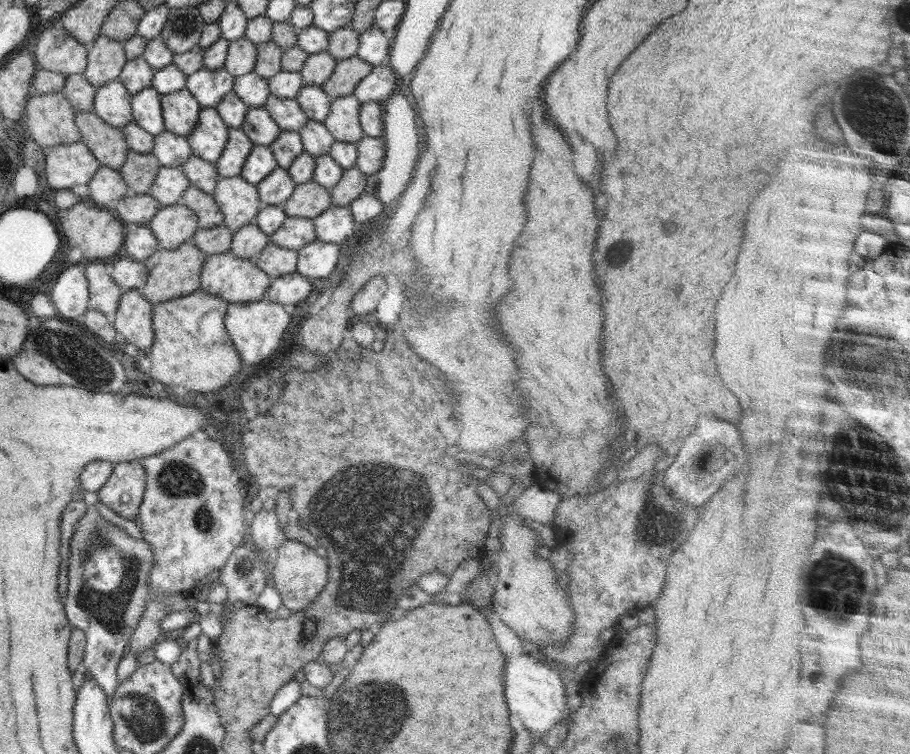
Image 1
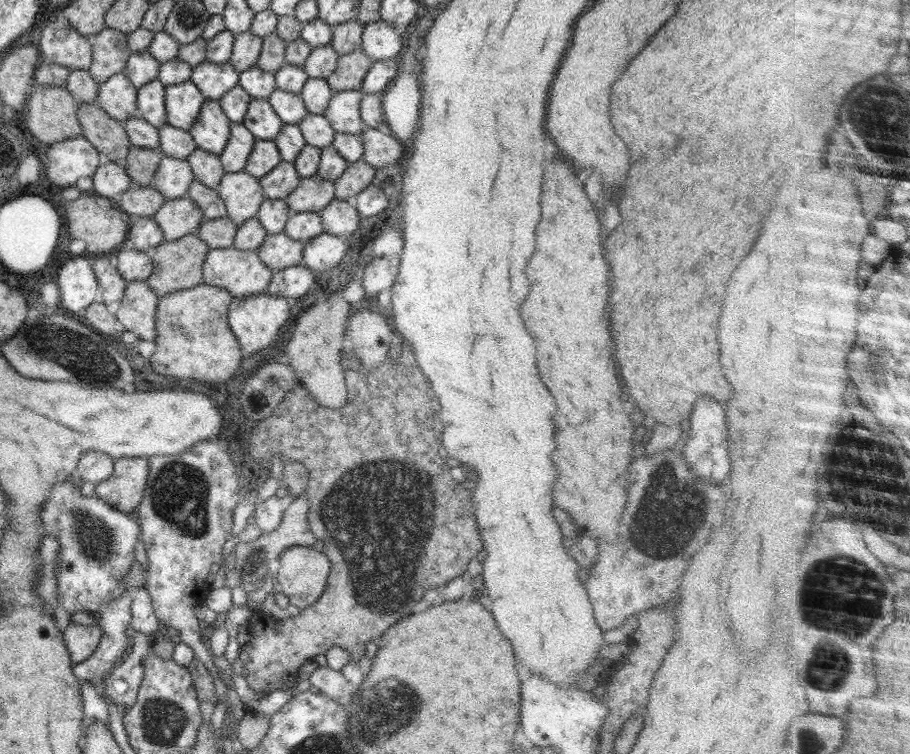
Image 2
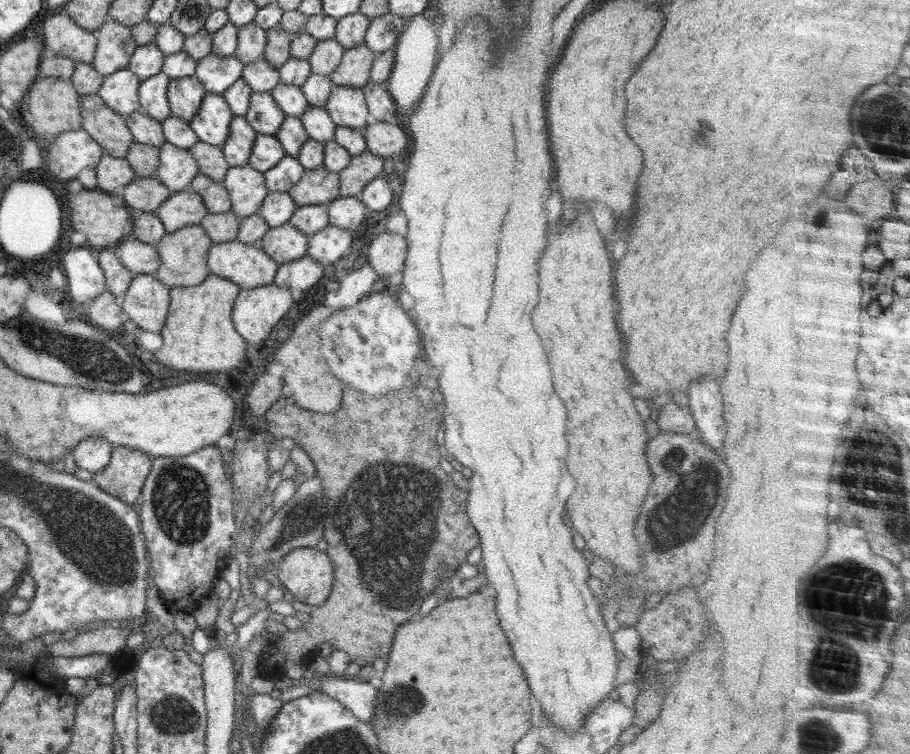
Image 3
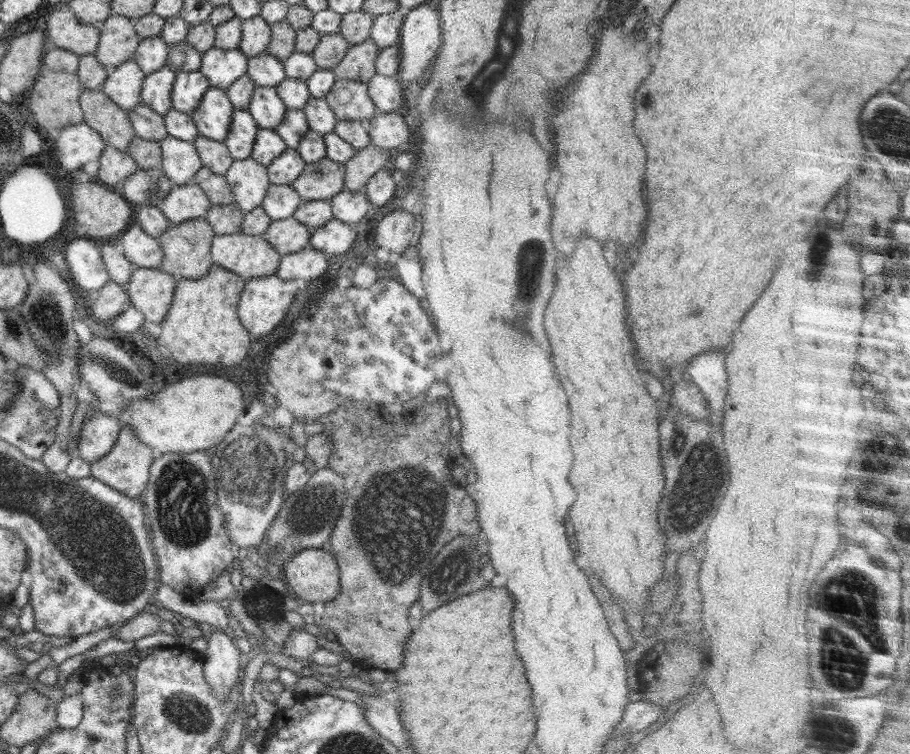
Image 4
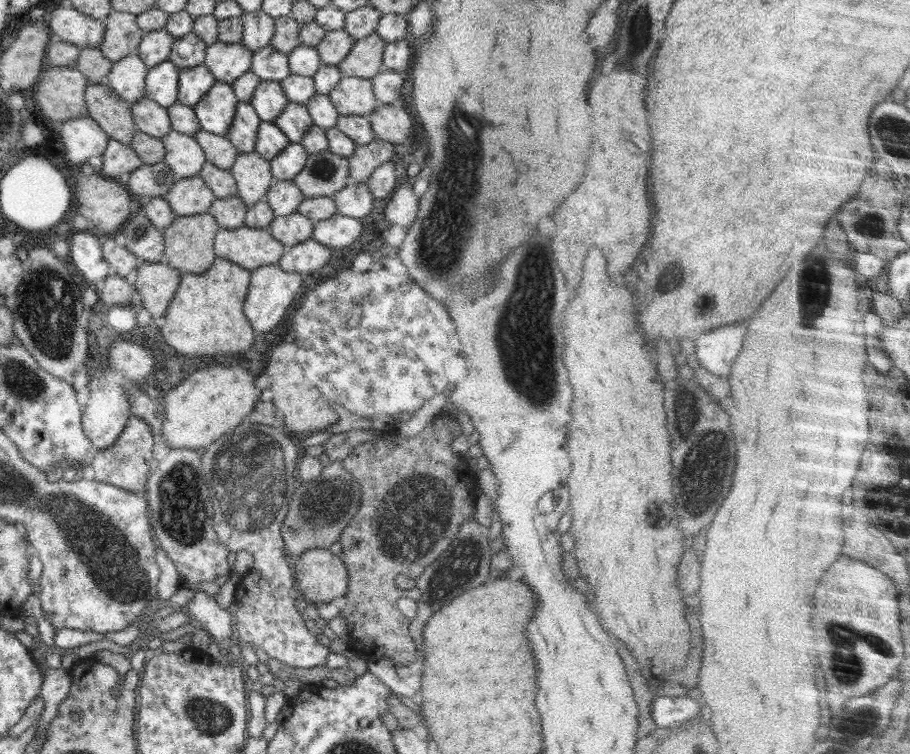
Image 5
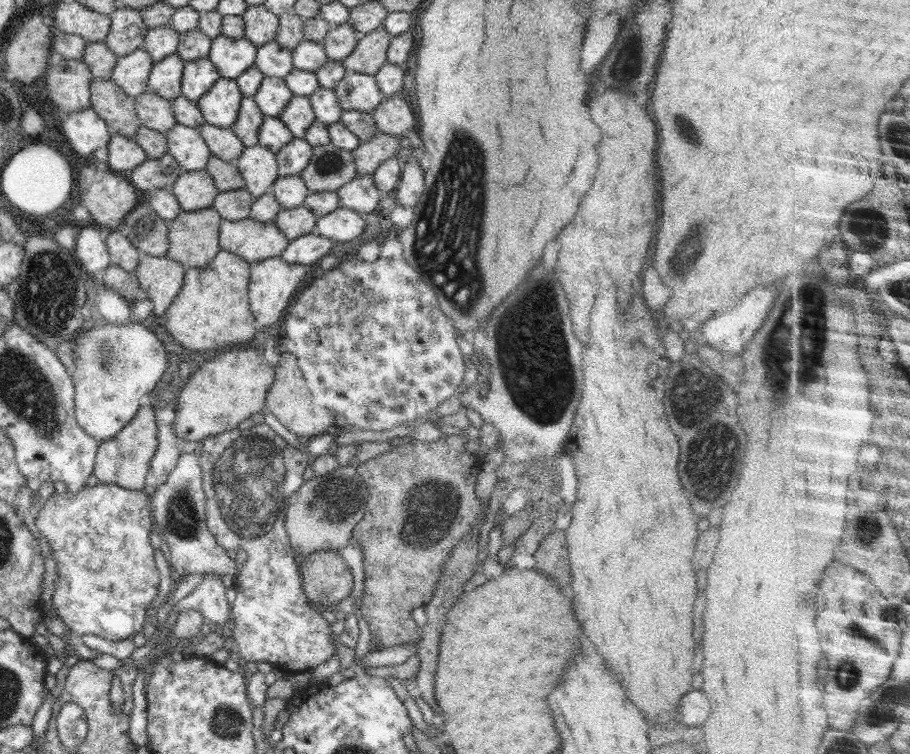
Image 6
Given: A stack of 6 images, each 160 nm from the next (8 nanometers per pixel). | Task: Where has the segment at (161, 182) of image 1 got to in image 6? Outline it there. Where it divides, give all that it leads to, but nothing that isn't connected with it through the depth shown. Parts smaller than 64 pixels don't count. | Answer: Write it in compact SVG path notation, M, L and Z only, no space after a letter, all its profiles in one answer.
M175 123L165 133L169 153L184 171L205 170L212 154L199 130Z

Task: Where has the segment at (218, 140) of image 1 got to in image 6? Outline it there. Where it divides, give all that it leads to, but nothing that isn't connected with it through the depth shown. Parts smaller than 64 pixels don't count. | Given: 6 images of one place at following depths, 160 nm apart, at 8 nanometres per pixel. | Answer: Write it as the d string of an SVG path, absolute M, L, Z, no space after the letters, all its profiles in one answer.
M220 77L197 100L197 105L206 123L226 129L236 122L242 97L235 79Z

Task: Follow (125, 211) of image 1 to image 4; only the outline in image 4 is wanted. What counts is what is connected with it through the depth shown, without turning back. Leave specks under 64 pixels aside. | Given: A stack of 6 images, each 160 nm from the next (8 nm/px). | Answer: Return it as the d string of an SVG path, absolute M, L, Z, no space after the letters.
M160 168L139 169L136 173L124 179L122 196L134 206L153 205L160 207L173 187L173 182L164 175Z

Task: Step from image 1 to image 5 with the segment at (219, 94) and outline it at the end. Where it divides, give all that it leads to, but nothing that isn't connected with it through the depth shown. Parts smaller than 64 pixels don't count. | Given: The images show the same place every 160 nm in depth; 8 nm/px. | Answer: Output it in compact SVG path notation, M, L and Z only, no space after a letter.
M216 41L207 46L203 62L218 82L232 84L251 70L253 51L241 42L228 44Z

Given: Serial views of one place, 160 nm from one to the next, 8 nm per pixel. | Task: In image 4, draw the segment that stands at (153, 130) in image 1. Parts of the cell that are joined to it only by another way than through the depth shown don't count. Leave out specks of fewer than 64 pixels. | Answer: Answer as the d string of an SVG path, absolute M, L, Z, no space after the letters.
M164 66L152 74L145 75L141 86L141 102L165 115L171 105L171 94L176 73Z

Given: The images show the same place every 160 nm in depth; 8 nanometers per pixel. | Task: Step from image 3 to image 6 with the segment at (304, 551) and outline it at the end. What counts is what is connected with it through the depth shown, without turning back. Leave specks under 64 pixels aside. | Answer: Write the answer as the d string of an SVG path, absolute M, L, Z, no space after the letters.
M314 551L300 564L302 586L311 603L320 606L337 606L341 600L351 596L353 574L338 551Z

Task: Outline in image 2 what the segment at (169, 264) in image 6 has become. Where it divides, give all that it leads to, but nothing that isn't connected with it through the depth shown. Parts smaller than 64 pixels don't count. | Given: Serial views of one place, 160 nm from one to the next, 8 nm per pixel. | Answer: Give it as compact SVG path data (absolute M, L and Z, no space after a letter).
M130 281L114 315L125 330L134 332L141 340L154 341L158 301L159 296L146 285L146 282Z

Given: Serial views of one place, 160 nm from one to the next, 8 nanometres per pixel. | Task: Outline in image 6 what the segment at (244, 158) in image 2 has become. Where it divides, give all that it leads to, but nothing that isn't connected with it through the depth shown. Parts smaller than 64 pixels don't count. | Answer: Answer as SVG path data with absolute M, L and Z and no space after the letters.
M242 97L240 110L231 130L242 141L245 148L258 145L258 132L263 123L263 115L253 97Z

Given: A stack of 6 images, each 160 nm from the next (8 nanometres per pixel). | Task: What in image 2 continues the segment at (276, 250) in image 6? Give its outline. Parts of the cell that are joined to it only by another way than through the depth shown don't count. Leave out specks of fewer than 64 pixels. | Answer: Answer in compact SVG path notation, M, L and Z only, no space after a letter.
M230 248L210 249L203 266L203 283L220 287L233 297L248 297L265 293L274 271L268 268L255 251Z

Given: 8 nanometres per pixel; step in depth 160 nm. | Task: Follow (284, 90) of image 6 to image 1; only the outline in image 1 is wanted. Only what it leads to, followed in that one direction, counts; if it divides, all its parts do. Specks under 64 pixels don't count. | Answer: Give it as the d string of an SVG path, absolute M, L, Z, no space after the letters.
M262 106L249 107L241 130L254 145L268 147L281 134L281 128Z

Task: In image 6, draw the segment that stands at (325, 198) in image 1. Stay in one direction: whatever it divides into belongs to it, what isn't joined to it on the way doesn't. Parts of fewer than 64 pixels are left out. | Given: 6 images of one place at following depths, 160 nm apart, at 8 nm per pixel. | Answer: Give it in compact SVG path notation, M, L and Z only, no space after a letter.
M332 144L314 147L310 163L298 176L310 193L336 192L358 176L354 158L354 152L338 149Z

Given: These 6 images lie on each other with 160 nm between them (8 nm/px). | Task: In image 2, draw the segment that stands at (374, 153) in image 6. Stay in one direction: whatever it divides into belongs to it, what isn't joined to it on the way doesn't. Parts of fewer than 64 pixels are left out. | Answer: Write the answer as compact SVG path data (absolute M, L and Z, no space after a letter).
M358 160L350 163L340 178L337 178L335 184L335 199L348 201L350 197L356 196L361 190L364 190L371 184L376 176L376 168L368 165L368 162Z

